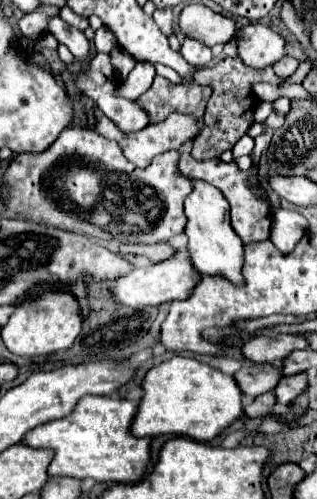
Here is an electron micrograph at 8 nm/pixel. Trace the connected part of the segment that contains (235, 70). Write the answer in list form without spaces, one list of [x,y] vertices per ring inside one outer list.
[[[225,58],[213,68],[201,68],[199,72],[195,72],[193,80],[213,88],[213,94],[207,102],[207,112],[203,116],[201,134],[195,138],[195,144],[191,150],[191,156],[195,160],[219,158],[225,150],[231,150],[235,146],[235,142],[247,132],[247,128],[251,126],[251,120],[253,120],[253,102],[249,102],[251,100],[251,84],[255,84],[255,82],[281,84],[283,82],[275,76],[271,66],[265,70],[255,70],[255,68],[245,66],[241,62],[241,58]]]

